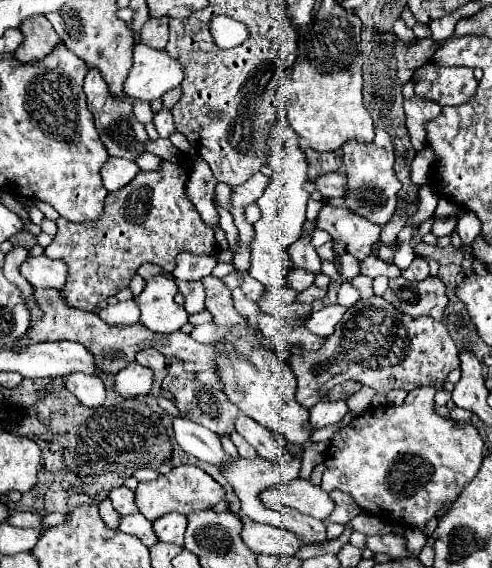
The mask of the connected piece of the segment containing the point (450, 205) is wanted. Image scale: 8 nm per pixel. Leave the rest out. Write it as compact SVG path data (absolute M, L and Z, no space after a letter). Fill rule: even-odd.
M440 197L434 215L436 218L444 218L446 216L454 216L458 218L459 207L450 199Z

